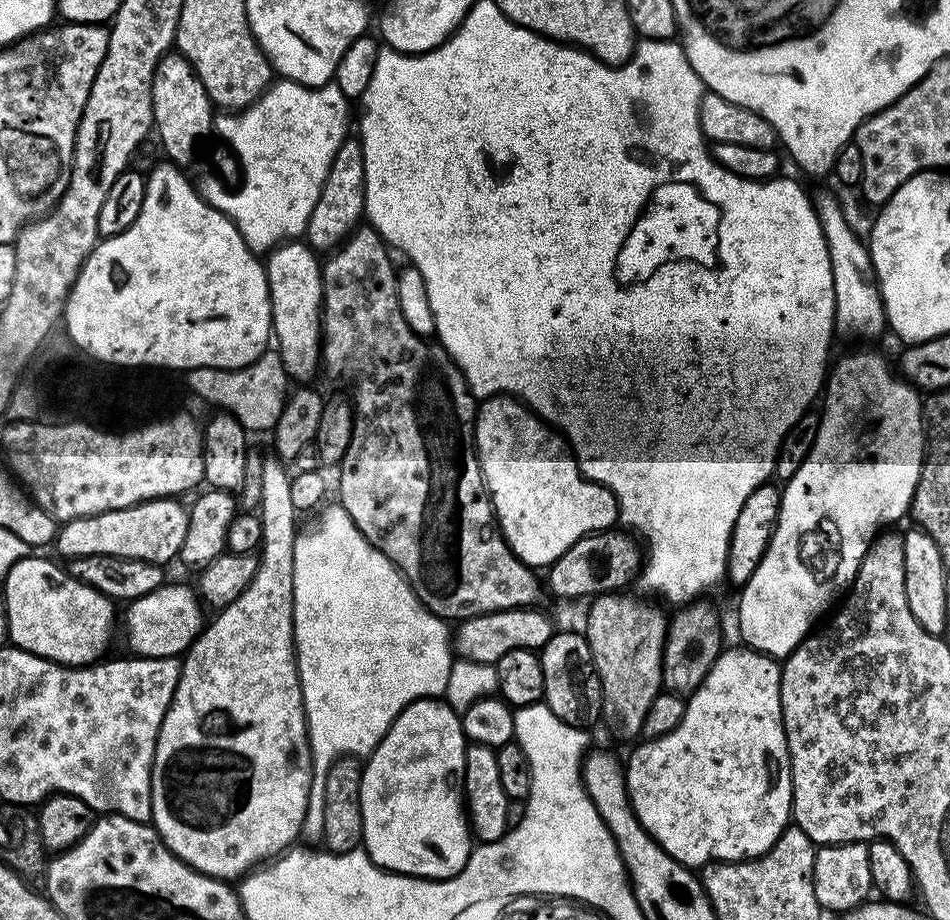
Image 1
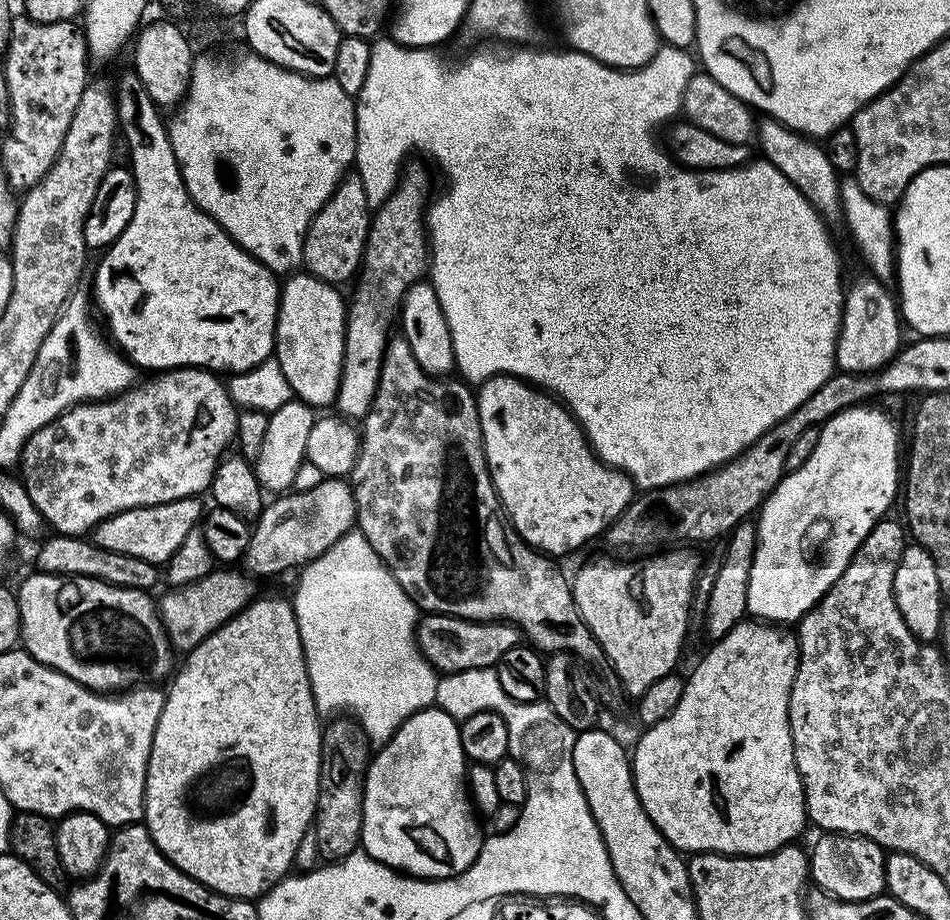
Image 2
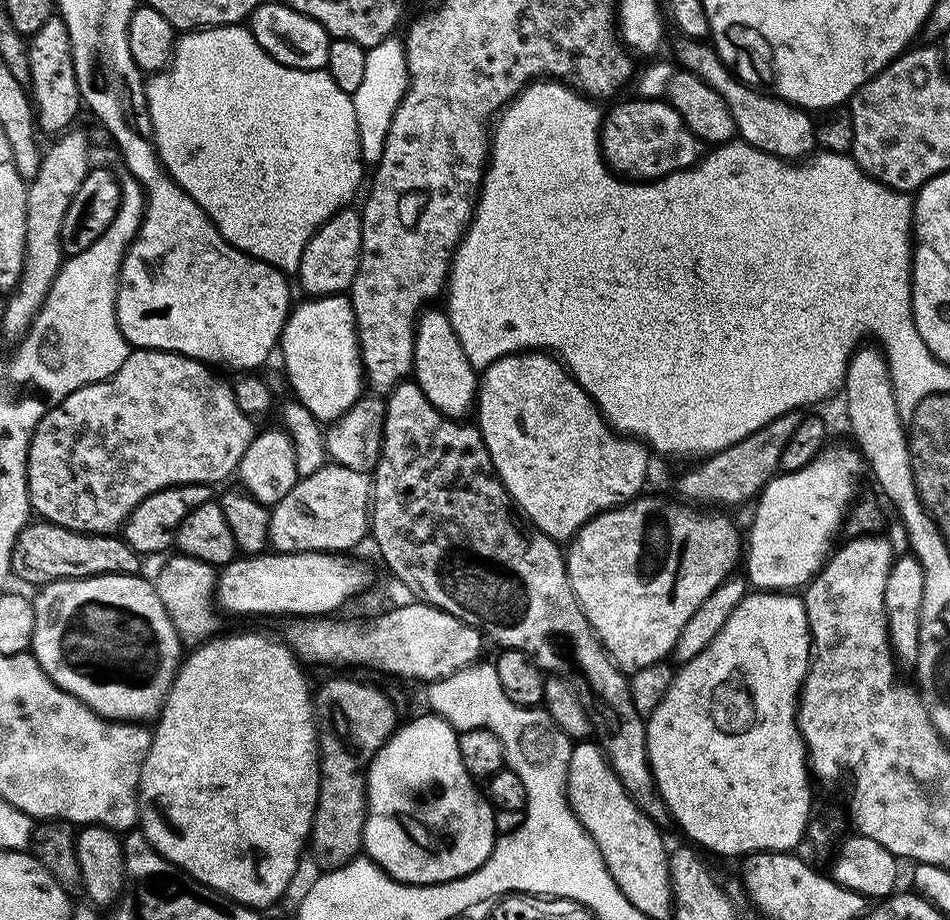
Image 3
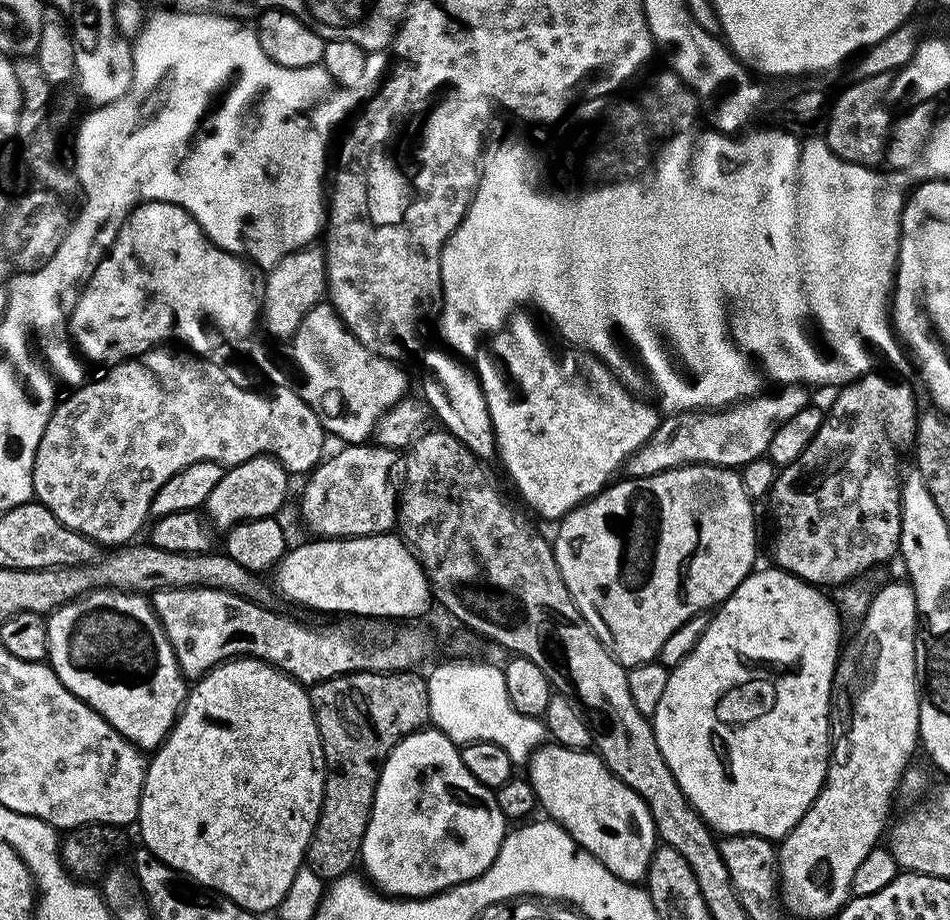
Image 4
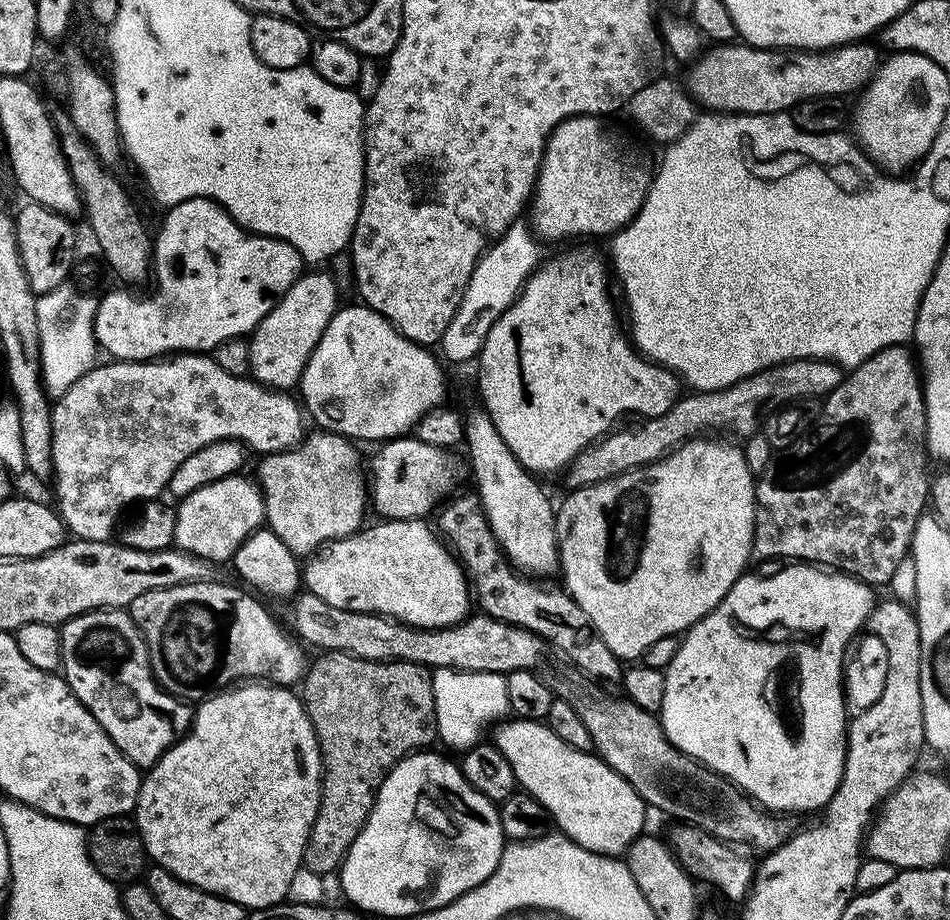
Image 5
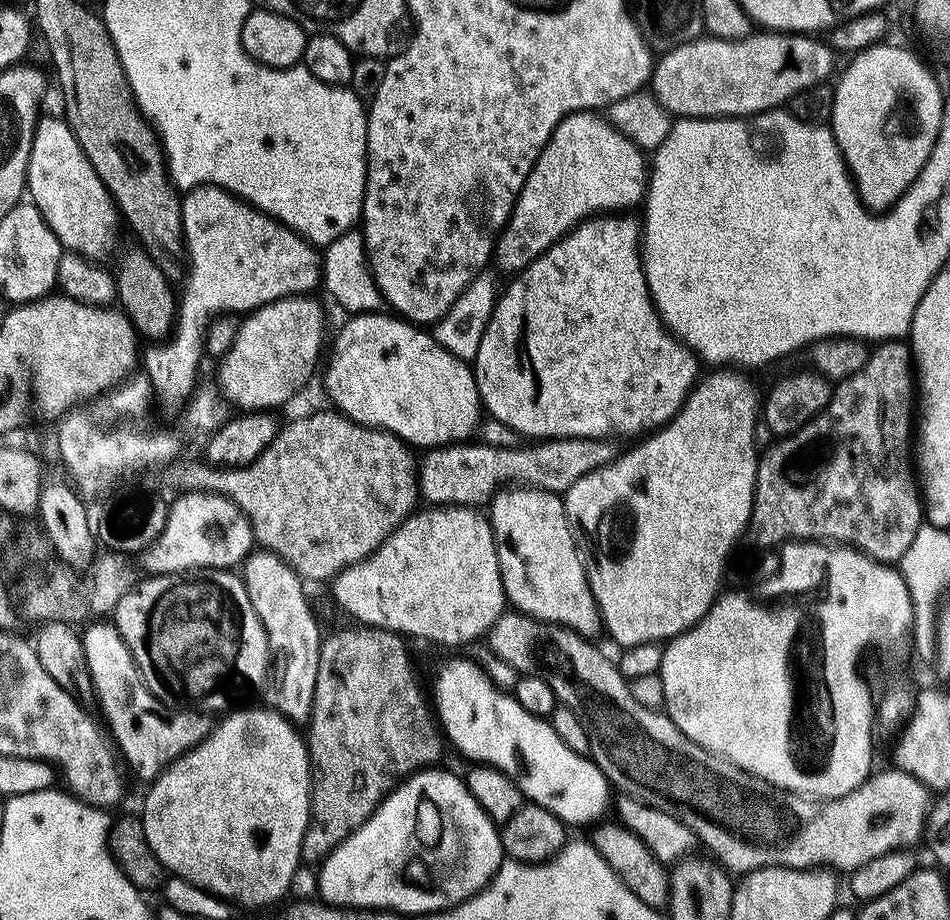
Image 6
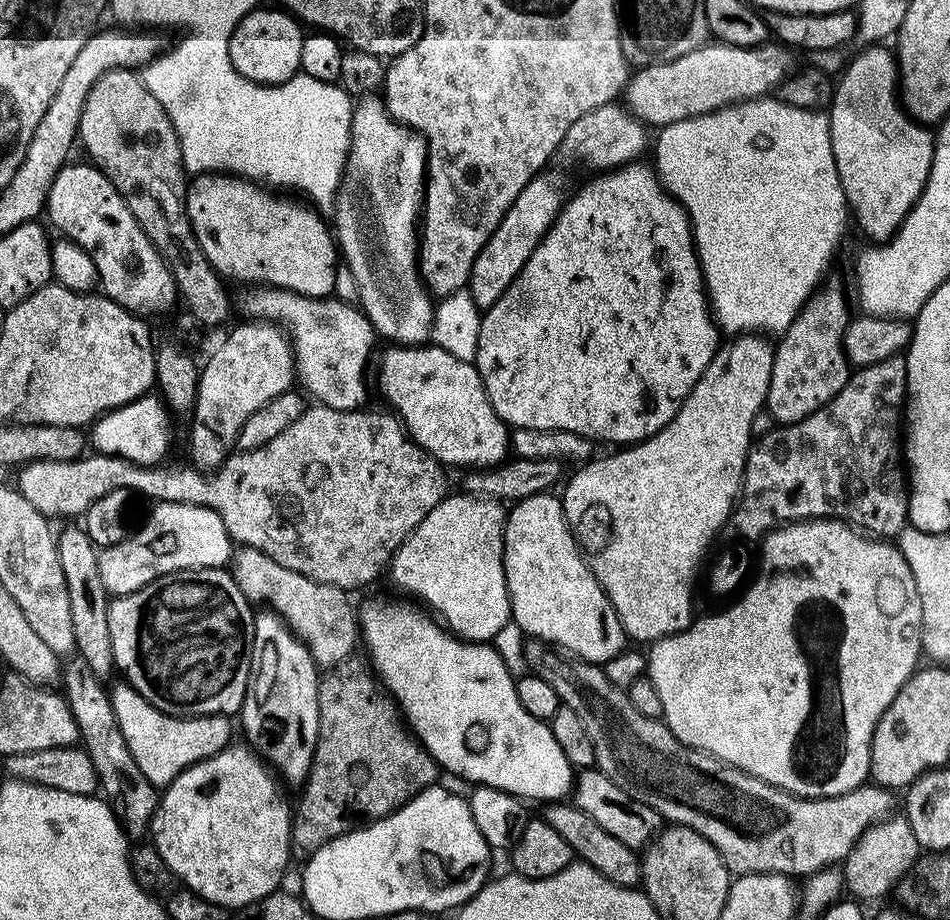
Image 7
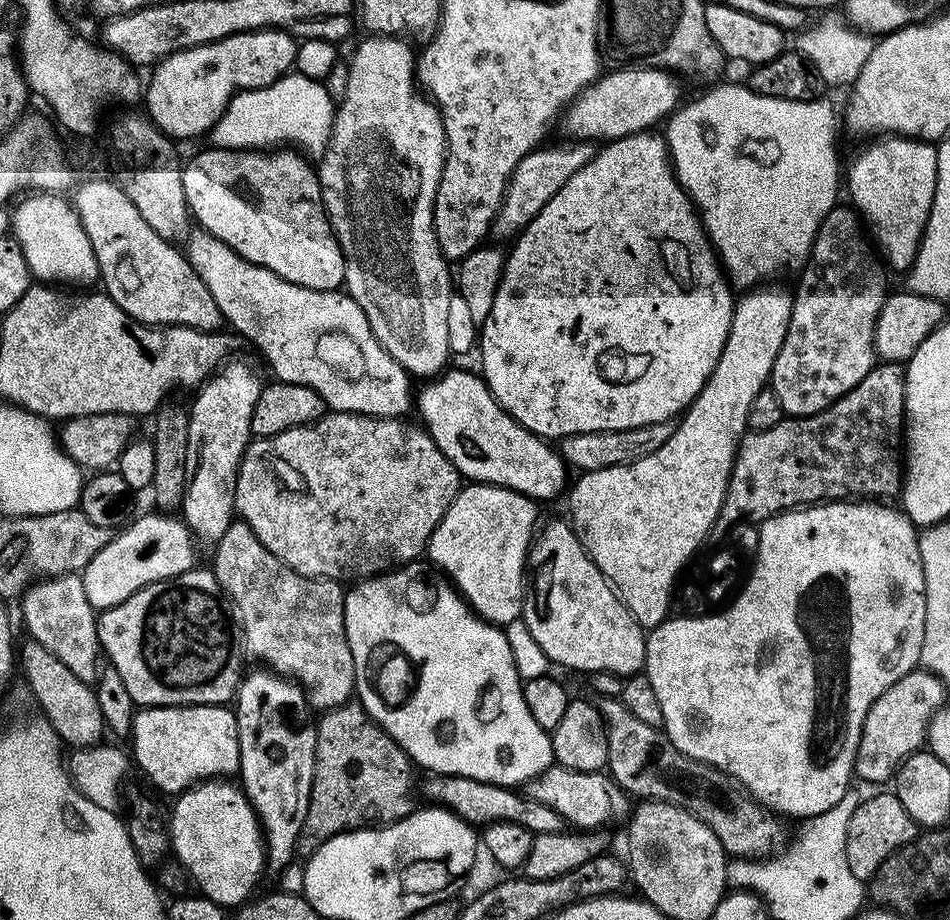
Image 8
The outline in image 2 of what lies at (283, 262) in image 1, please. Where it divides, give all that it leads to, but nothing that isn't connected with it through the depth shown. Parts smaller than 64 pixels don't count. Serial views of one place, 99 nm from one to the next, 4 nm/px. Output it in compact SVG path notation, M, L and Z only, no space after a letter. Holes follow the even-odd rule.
M292 274L287 277L288 281L283 281L280 289L280 309L276 315L276 343L274 345L274 357L281 364L282 372L286 376L289 386L292 387L292 395L295 399L304 401L305 404L311 404L313 409L324 410L324 408L335 401L338 394L338 386L340 385L340 371L342 370L342 362L344 361L344 330L346 327L346 300L340 297L341 289L339 287L322 282L317 276L307 274Z

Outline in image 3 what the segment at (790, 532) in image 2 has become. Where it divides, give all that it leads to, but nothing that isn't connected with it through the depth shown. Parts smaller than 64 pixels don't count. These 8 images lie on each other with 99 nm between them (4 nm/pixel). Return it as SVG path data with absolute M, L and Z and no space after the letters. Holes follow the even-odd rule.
M828 446L813 463L807 464L799 472L784 472L768 481L767 487L755 501L756 513L752 516L752 533L746 536L746 579L749 585L759 586L765 592L791 593L792 584L807 585L809 579L824 567L826 554L831 553L834 548L832 535L842 528L842 514L849 511L848 496L856 492L856 460L858 464L858 452L855 447Z

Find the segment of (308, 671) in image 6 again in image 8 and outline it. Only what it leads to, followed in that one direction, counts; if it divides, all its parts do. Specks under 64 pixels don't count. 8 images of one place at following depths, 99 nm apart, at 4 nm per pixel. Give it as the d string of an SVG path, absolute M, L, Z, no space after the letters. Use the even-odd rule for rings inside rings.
M259 670L243 677L234 697L234 711L240 743L239 787L244 790L256 818L260 822L266 853L266 868L269 873L279 874L284 867L293 863L297 855L296 839L302 834L306 822L306 810L310 810L310 794L316 769L316 724L310 711L304 690L295 680L289 680L278 672Z

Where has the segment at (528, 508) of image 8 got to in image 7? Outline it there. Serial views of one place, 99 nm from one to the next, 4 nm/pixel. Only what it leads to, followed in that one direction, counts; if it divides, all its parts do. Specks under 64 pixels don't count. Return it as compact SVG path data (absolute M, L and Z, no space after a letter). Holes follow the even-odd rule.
M445 495L438 506L434 506L434 510L430 510L430 514L422 518L411 536L405 538L403 546L392 558L390 573L392 572L393 582L404 591L401 593L411 594L417 601L427 605L443 621L449 632L459 636L461 640L492 642L512 615L512 602L508 599L508 583L504 577L506 508L503 503L479 496L452 495Z

